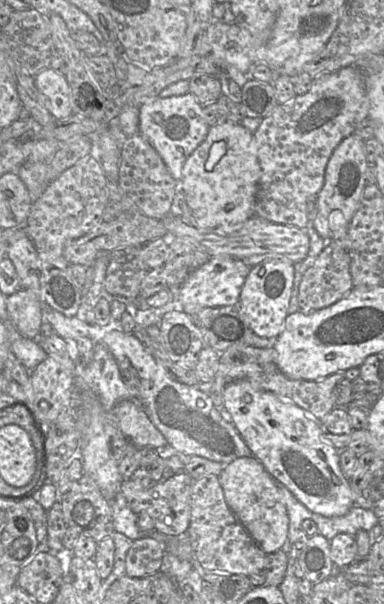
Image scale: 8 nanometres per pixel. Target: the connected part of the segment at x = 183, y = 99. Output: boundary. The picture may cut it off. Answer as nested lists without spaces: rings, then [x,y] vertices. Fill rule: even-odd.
[[[191,93],[167,98],[159,96],[139,106],[139,134],[152,144],[178,182],[187,158],[205,140],[209,128],[202,104]]]

